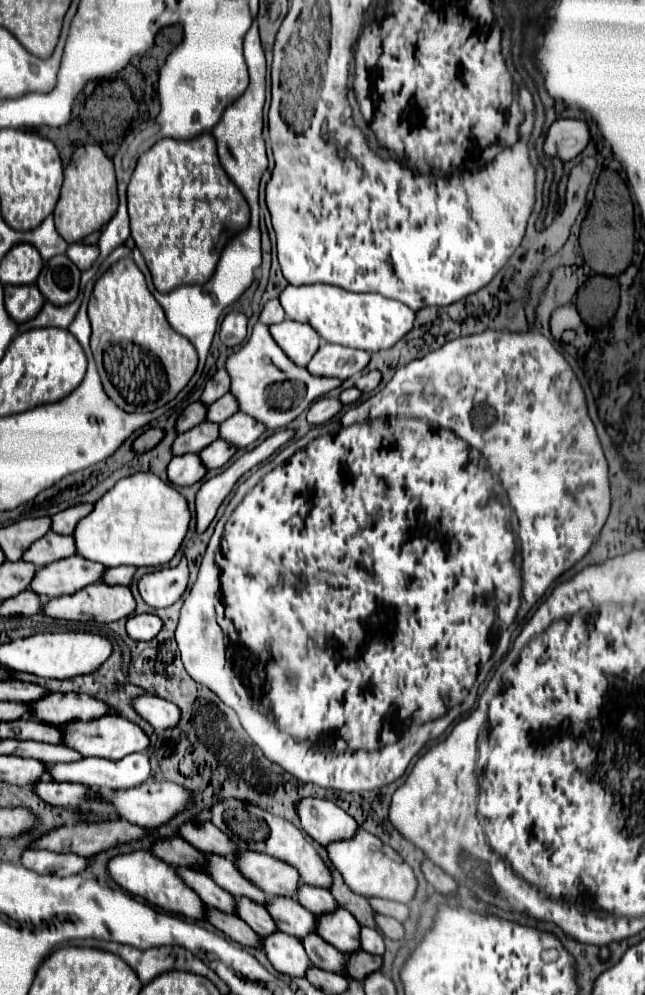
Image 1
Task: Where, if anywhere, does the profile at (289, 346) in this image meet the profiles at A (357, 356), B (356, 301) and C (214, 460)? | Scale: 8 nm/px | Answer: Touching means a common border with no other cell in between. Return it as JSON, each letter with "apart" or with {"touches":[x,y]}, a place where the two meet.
{"A":{"touches":[314,354]},"B":{"touches":[308,325]},"C":"apart"}

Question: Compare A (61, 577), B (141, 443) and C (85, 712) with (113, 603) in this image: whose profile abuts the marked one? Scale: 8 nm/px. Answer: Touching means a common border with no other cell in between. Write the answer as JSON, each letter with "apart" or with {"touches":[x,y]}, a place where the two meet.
{"A":{"touches":[74,592]},"B":"apart","C":"apart"}

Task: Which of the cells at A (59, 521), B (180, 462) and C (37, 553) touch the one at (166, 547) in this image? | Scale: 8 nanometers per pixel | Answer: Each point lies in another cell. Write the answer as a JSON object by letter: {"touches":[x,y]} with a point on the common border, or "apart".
{"A":{"touches":[82,518]},"B":{"touches":[171,484]},"C":{"touches":[74,544]}}

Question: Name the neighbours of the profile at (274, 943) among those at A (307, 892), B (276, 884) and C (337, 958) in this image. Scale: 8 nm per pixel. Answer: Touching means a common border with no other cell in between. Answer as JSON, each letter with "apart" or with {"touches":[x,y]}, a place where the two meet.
{"A":"apart","B":"apart","C":{"touches":[305,951]}}

